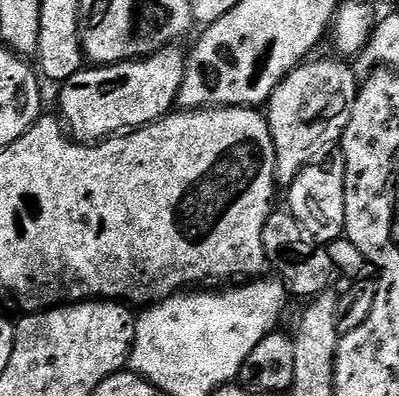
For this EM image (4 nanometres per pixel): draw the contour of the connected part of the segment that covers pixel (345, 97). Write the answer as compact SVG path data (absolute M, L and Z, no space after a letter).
M333 58L303 62L284 77L268 97L266 116L274 139L277 186L292 185L306 166L339 142L346 123L350 123L350 111L358 92L356 70L349 62Z

